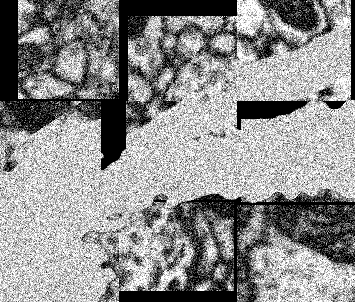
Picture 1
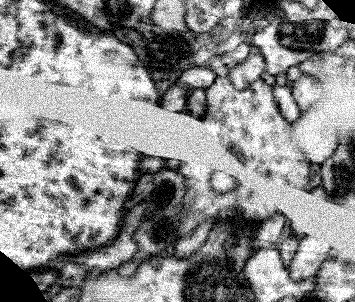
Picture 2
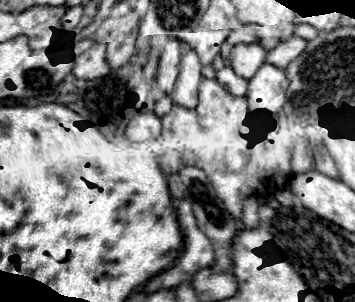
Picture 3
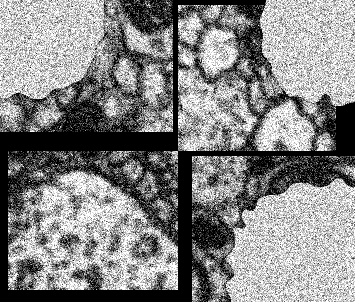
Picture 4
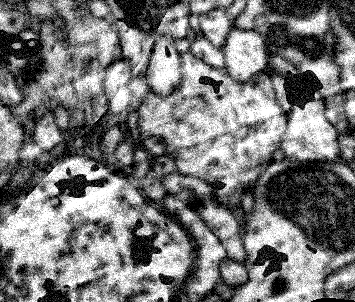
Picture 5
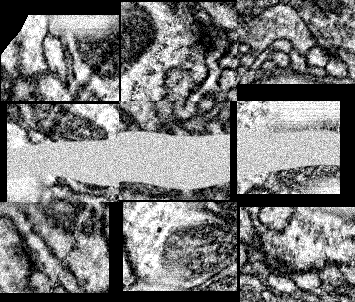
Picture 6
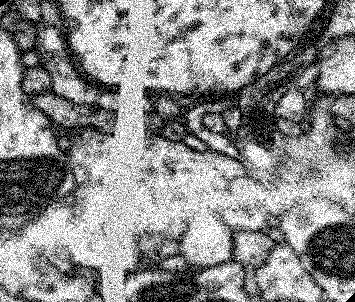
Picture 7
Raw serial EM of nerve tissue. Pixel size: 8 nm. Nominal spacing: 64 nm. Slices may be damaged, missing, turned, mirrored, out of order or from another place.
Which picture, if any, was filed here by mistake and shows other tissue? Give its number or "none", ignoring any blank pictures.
6

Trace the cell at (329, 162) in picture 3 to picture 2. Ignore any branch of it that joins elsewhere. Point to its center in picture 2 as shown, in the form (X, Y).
(288, 248)

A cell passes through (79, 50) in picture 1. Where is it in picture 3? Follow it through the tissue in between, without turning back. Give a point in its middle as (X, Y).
(121, 47)

